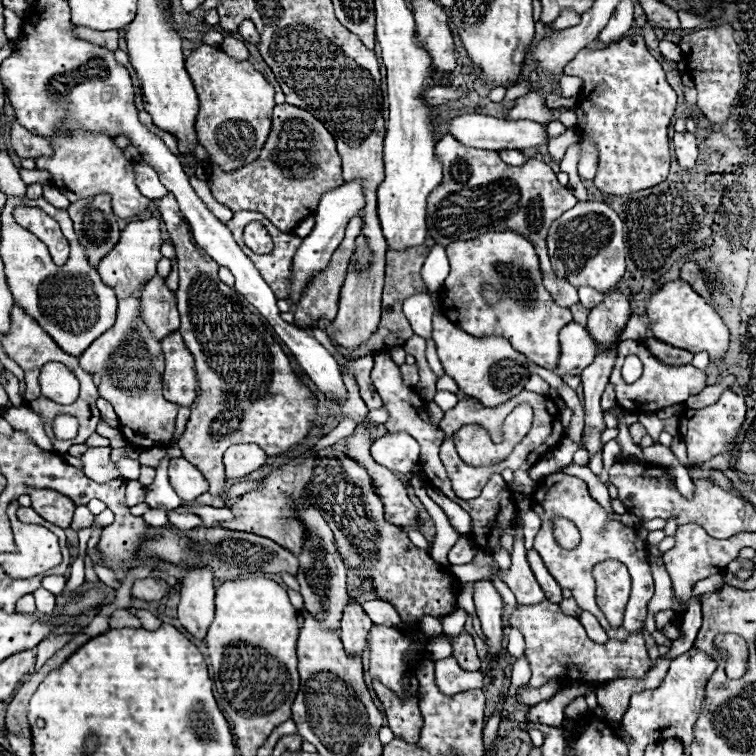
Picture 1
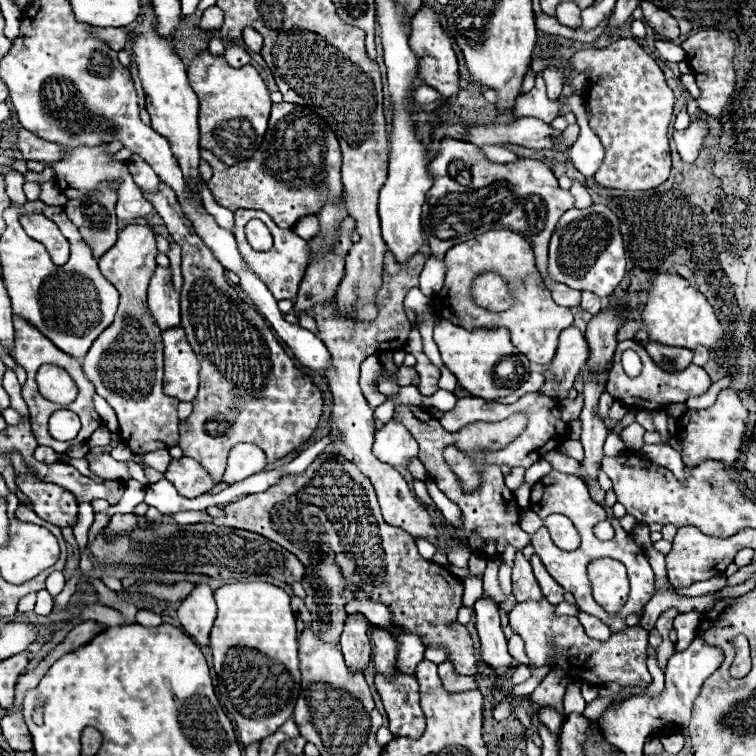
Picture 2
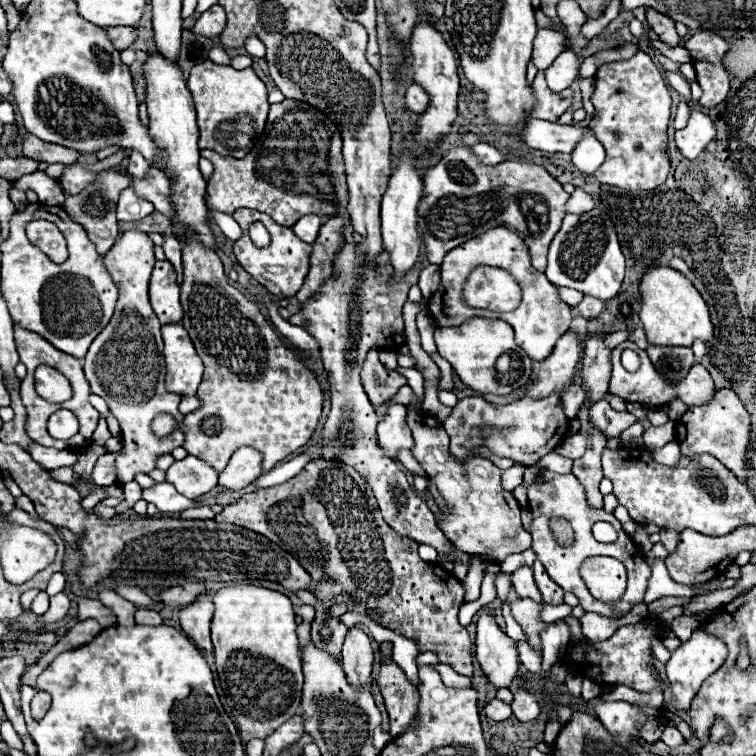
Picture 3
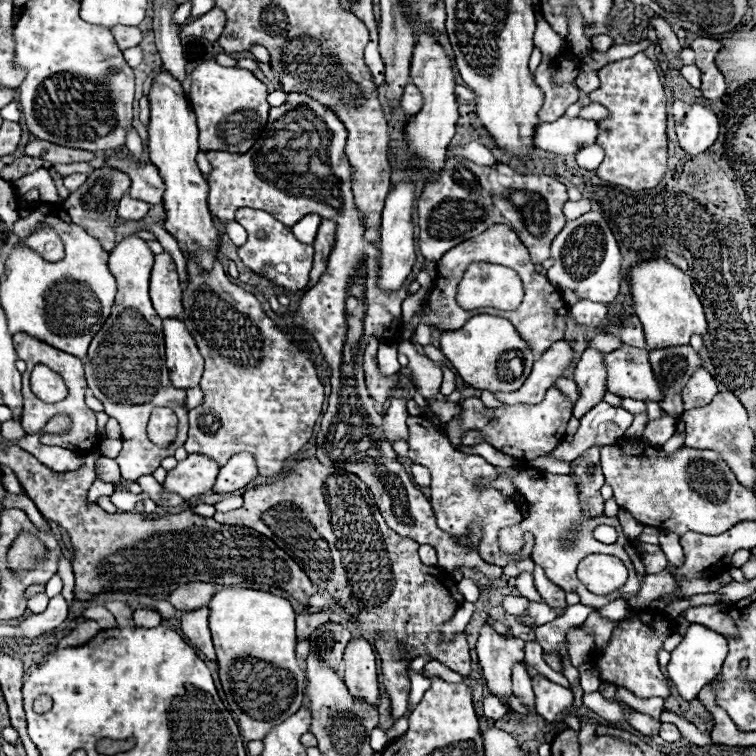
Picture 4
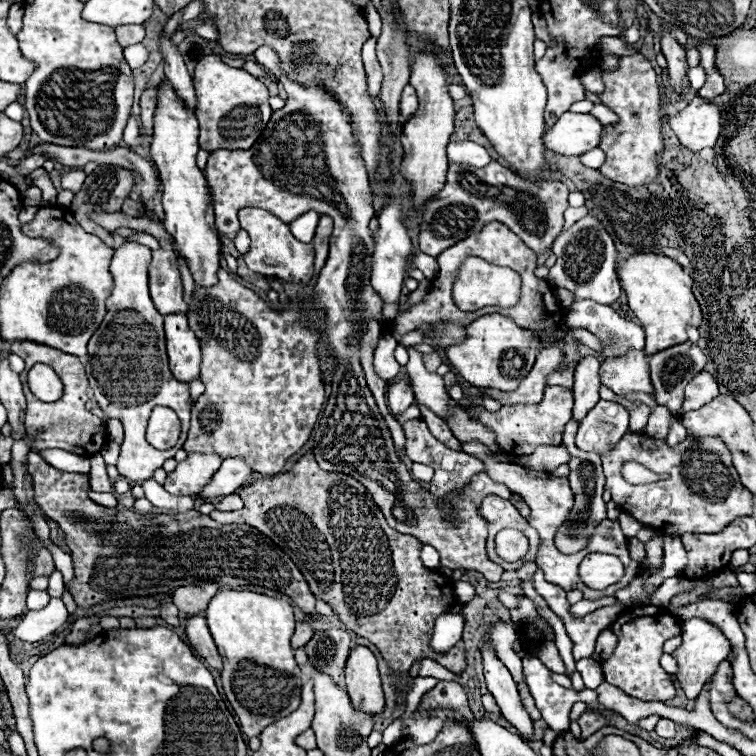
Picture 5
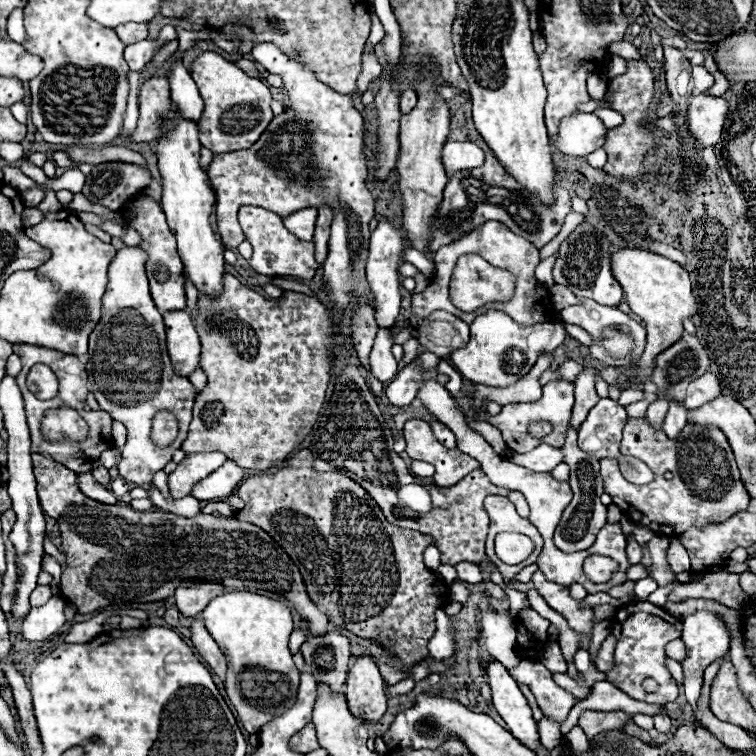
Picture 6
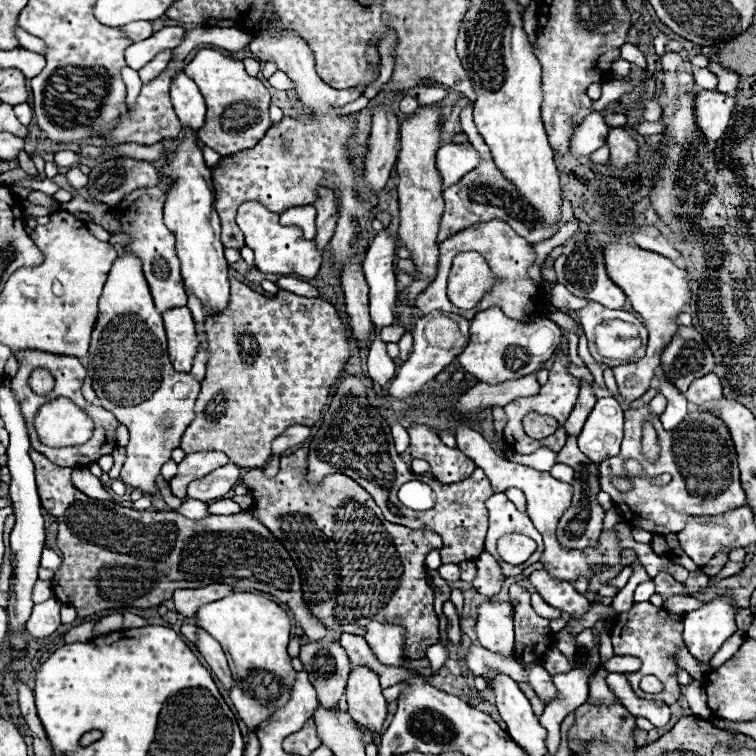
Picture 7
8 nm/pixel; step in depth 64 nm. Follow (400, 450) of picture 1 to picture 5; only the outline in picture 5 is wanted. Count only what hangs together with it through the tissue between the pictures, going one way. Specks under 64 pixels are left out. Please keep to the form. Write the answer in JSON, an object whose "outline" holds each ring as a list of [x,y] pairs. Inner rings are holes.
{"outline":[[[400,380],[396,384],[390,384],[388,388],[388,406],[392,408],[392,416],[398,416],[414,402],[412,384],[408,380]]]}

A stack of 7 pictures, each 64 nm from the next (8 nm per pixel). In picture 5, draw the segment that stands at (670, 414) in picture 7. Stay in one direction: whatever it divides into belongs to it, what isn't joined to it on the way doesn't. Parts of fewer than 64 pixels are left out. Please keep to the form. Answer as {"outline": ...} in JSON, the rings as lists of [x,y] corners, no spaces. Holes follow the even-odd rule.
{"outline":[[[672,414],[672,424],[670,424],[670,430],[668,430],[668,438],[666,438],[666,442],[668,444],[678,444],[678,442],[682,442],[684,438],[686,438],[686,428],[684,428],[684,424],[682,424],[682,420],[680,420],[680,416],[682,414]]]}

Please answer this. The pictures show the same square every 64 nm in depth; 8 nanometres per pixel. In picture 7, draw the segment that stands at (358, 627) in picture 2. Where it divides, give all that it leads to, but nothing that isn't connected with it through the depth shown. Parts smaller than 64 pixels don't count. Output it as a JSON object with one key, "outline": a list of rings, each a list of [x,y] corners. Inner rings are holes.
{"outline":[[[356,668],[350,672],[348,686],[348,712],[352,718],[372,732],[372,736],[380,736],[382,724],[386,720],[386,700],[382,696],[378,674],[370,668]]]}

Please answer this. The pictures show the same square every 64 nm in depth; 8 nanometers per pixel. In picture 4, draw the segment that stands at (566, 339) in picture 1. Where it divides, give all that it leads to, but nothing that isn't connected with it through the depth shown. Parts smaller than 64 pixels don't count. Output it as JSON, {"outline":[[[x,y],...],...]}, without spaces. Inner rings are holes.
{"outline":[[[560,340],[544,352],[532,368],[532,374],[528,380],[518,388],[516,392],[496,392],[494,396],[502,400],[504,404],[538,404],[544,400],[544,394],[548,388],[554,386],[558,376],[564,376],[564,372],[572,364],[572,348],[566,340]]]}

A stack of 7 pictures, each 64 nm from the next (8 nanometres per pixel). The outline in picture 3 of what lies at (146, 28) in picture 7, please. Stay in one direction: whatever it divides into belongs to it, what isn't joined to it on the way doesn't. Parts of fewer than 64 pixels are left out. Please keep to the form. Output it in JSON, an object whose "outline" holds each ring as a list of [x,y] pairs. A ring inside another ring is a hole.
{"outline":[[[114,26],[114,28],[106,28],[106,30],[108,30],[108,36],[112,38],[112,44],[118,52],[130,48],[138,38],[136,28],[132,28],[132,26]]]}

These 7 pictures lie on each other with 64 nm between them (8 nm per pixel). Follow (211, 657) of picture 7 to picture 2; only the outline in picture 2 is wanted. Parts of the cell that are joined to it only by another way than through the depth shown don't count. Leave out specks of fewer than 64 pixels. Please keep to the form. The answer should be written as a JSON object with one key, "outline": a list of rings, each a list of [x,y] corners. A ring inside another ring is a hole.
{"outline":[[[198,582],[188,598],[178,608],[178,618],[186,634],[198,644],[208,646],[208,634],[216,618],[214,590],[206,582]]]}

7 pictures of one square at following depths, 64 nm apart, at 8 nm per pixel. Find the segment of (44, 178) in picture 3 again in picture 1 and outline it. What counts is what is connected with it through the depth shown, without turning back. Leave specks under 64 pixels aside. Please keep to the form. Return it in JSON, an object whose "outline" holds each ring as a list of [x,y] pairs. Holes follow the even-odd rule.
{"outline":[[[44,184],[44,198],[46,198],[52,206],[62,208],[62,210],[66,210],[66,208],[70,206],[70,202],[68,202],[56,188],[52,188],[50,184]]]}

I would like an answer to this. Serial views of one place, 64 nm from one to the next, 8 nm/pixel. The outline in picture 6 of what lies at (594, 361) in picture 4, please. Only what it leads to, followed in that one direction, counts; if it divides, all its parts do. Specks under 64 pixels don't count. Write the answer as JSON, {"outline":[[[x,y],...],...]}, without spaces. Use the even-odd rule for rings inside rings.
{"outline":[[[586,366],[586,370],[576,378],[576,404],[574,404],[572,418],[570,418],[570,428],[574,430],[580,428],[590,408],[594,408],[596,400],[600,400],[600,396],[594,390],[594,376],[596,376],[596,368]]]}

